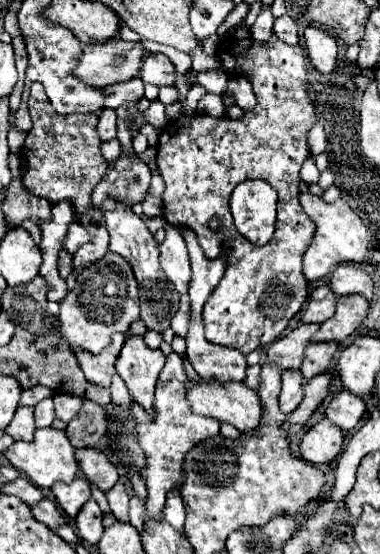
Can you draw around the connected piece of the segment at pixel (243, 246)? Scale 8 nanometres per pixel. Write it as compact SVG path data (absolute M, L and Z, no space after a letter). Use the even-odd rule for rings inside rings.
M275 32L271 34L269 42L257 42L253 38L225 40L219 44L219 56L233 56L231 64L225 64L225 68L229 68L229 72L237 68L237 76L243 76L251 82L257 94L257 108L245 112L239 120L213 118L209 114L191 114L191 116L181 116L175 122L169 122L159 136L157 164L165 180L165 192L163 192L165 220L173 226L185 224L187 228L191 228L197 234L199 244L207 258L217 258L221 254L221 246L225 240L233 244L233 254L229 256L229 266L225 270L225 276L221 278L221 282L211 292L209 300L203 306L205 336L215 344L231 346L241 350L243 354L249 354L261 346L275 342L289 324L289 320L301 310L307 298L307 280L301 272L301 260L305 248L309 248L313 240L315 224L299 204L299 194L301 194L299 170L303 162L311 156L307 138L317 122L317 108L309 100L309 80L307 80L303 48L281 42ZM245 178L261 178L279 194L275 234L265 246L251 244L243 234L239 234L231 218L231 208L229 208L231 192ZM213 218L219 220L219 228L215 232L209 228L209 222Z

